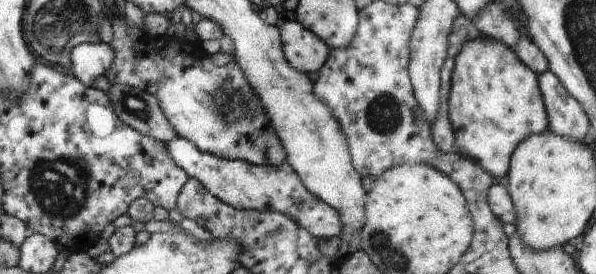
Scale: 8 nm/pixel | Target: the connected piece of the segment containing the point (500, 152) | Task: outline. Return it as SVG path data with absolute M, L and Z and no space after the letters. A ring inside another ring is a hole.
M487 37L467 40L455 56L449 90L449 119L455 130L455 144L463 157L478 163L494 180L507 176L512 153L519 142L548 129L549 120L537 75L520 61L513 49Z

